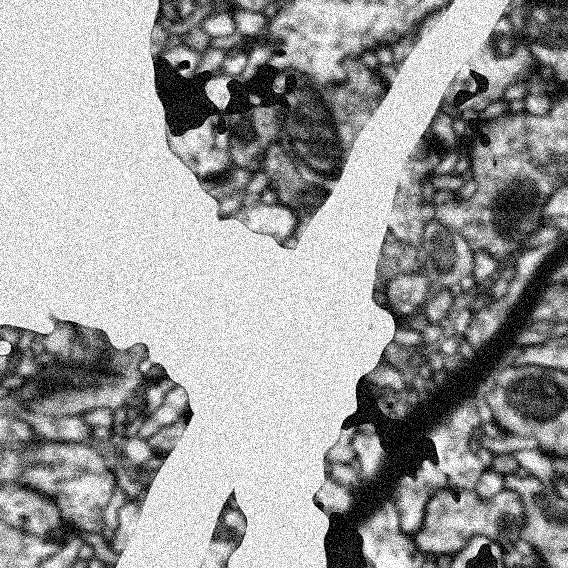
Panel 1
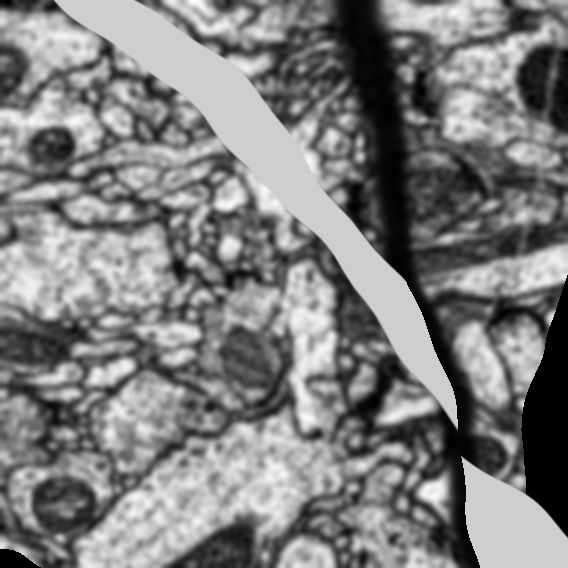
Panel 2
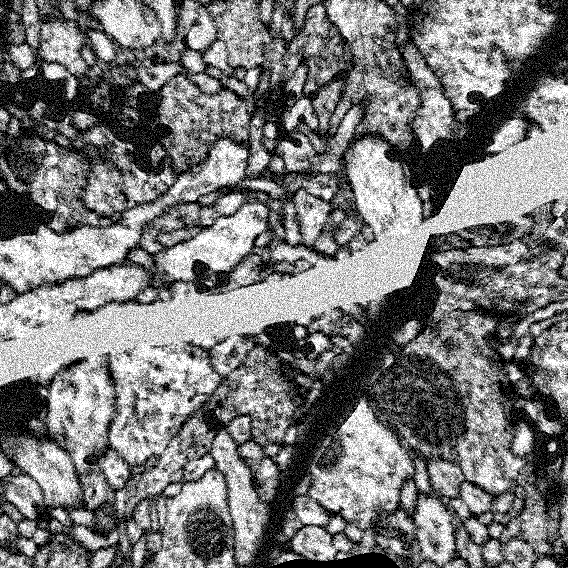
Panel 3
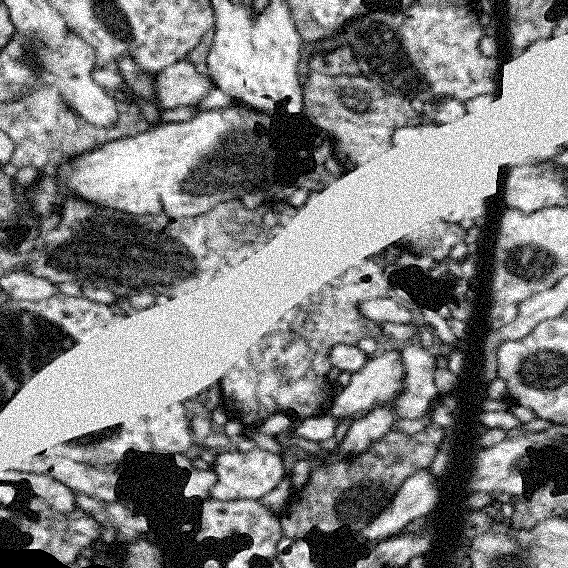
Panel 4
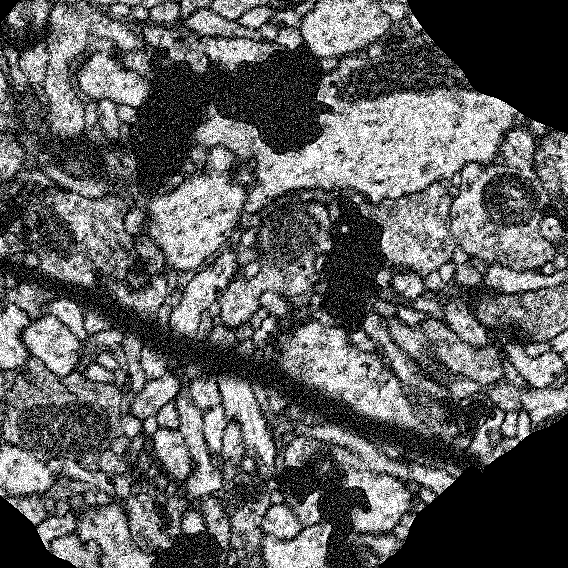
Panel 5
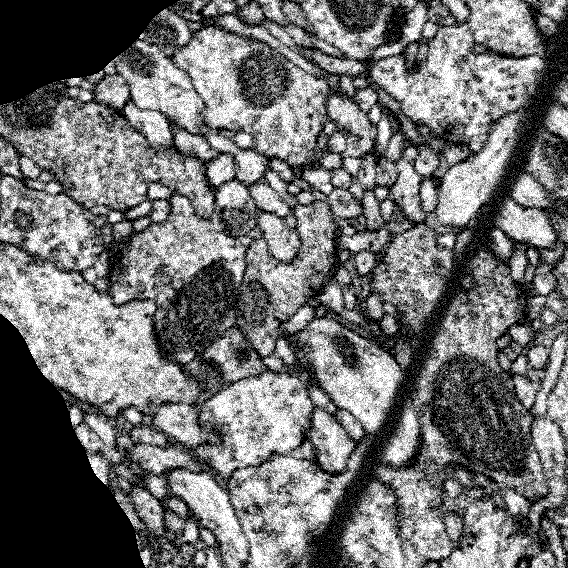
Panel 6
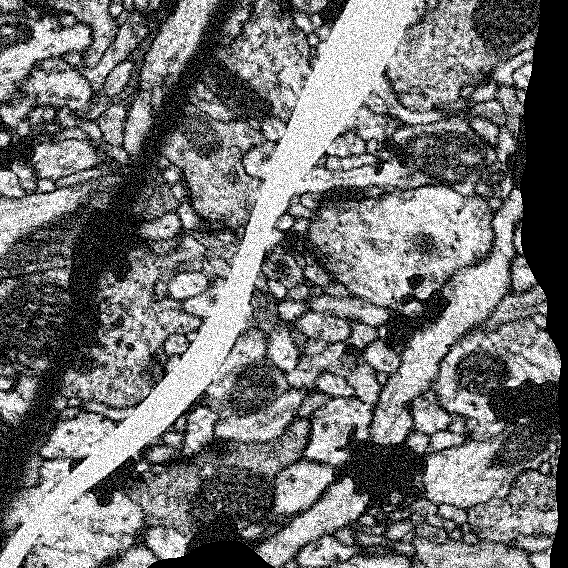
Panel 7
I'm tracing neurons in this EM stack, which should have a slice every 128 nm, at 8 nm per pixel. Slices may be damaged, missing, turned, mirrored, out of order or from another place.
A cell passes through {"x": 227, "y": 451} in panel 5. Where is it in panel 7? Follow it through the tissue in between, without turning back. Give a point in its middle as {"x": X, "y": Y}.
{"x": 333, "y": 385}

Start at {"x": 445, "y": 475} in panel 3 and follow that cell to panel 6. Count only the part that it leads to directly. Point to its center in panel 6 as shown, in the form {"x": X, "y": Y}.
{"x": 154, "y": 123}

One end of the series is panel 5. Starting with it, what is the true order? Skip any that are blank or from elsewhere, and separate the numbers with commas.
5, 2, 7, 4, 6, 1, 3

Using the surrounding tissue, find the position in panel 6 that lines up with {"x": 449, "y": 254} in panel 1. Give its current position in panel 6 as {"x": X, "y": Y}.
{"x": 236, "y": 204}

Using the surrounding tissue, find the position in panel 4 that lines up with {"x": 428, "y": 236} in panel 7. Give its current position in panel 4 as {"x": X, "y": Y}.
{"x": 529, "y": 253}

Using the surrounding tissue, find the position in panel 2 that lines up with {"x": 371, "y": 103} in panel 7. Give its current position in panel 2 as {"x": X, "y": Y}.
{"x": 85, "y": 404}

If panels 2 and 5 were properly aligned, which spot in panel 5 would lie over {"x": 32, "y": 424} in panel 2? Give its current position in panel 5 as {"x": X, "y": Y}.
{"x": 484, "y": 289}

